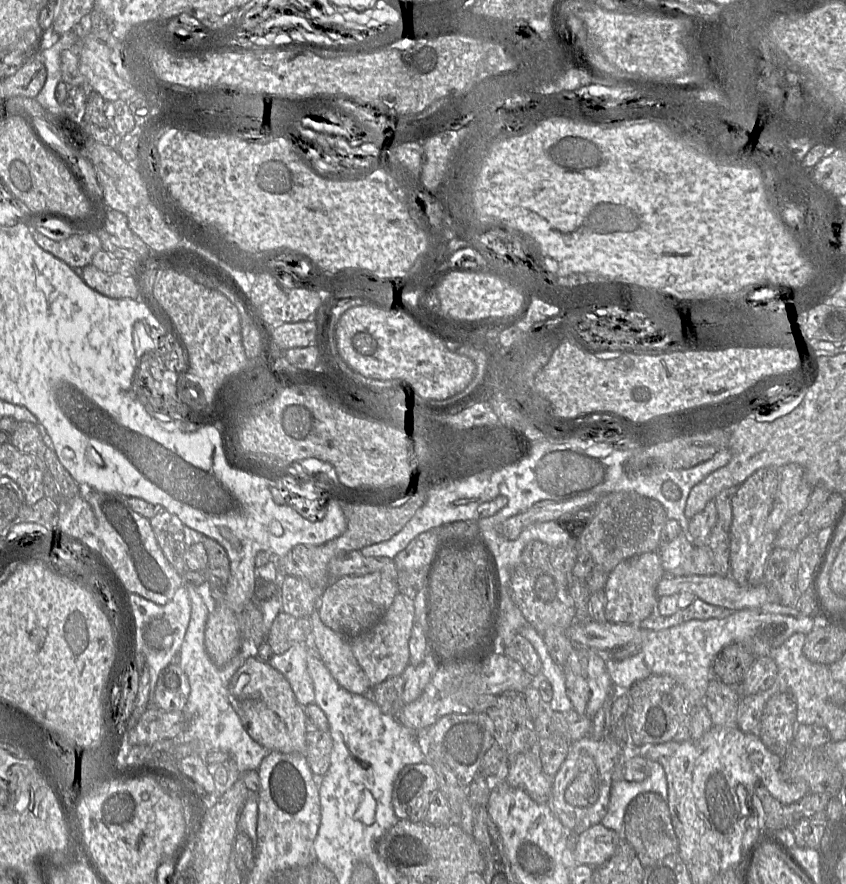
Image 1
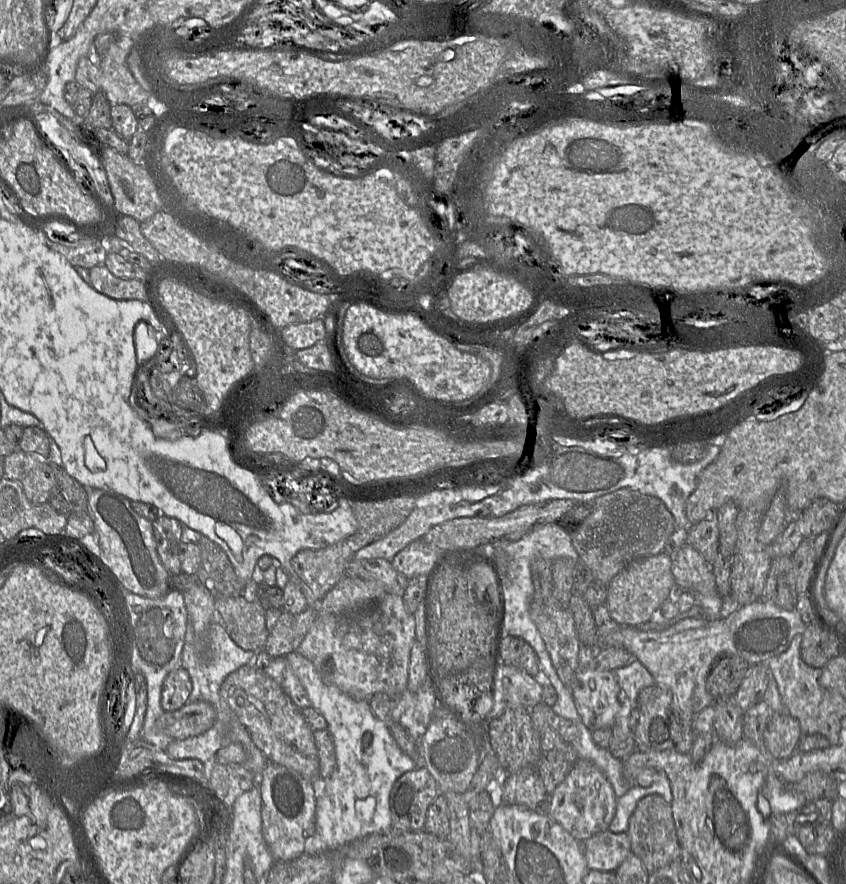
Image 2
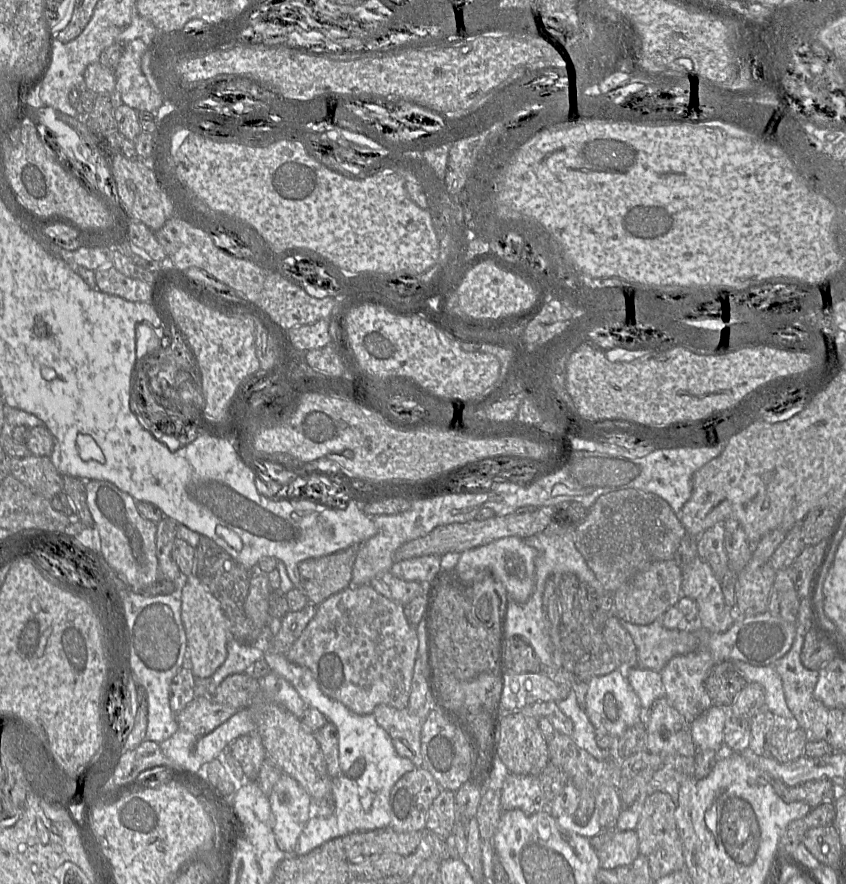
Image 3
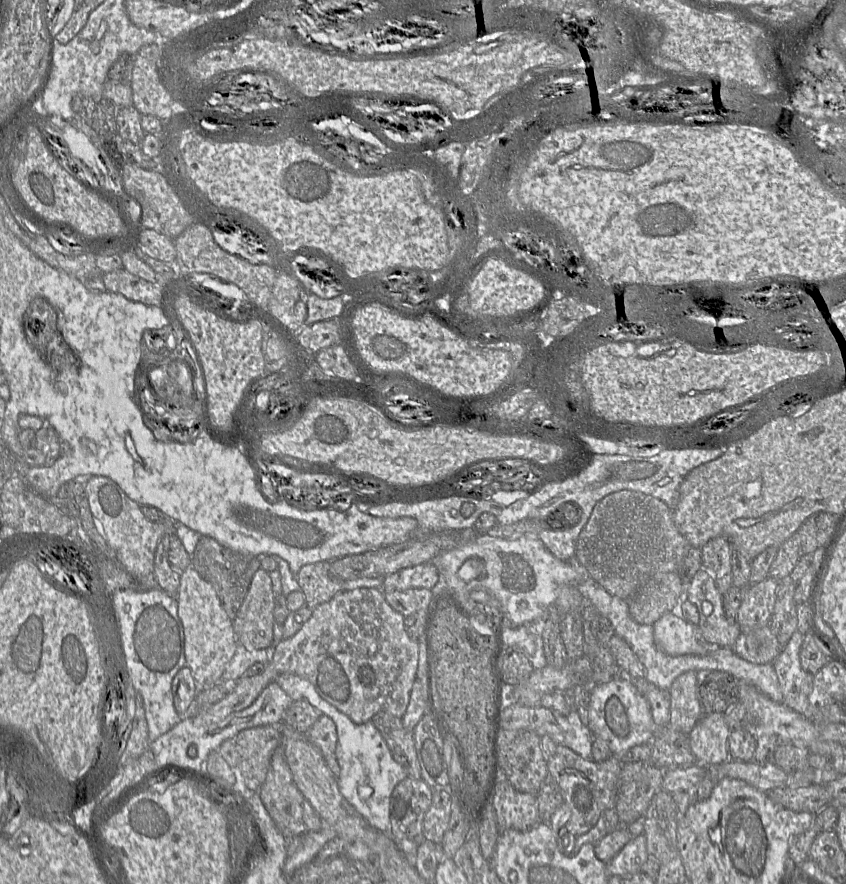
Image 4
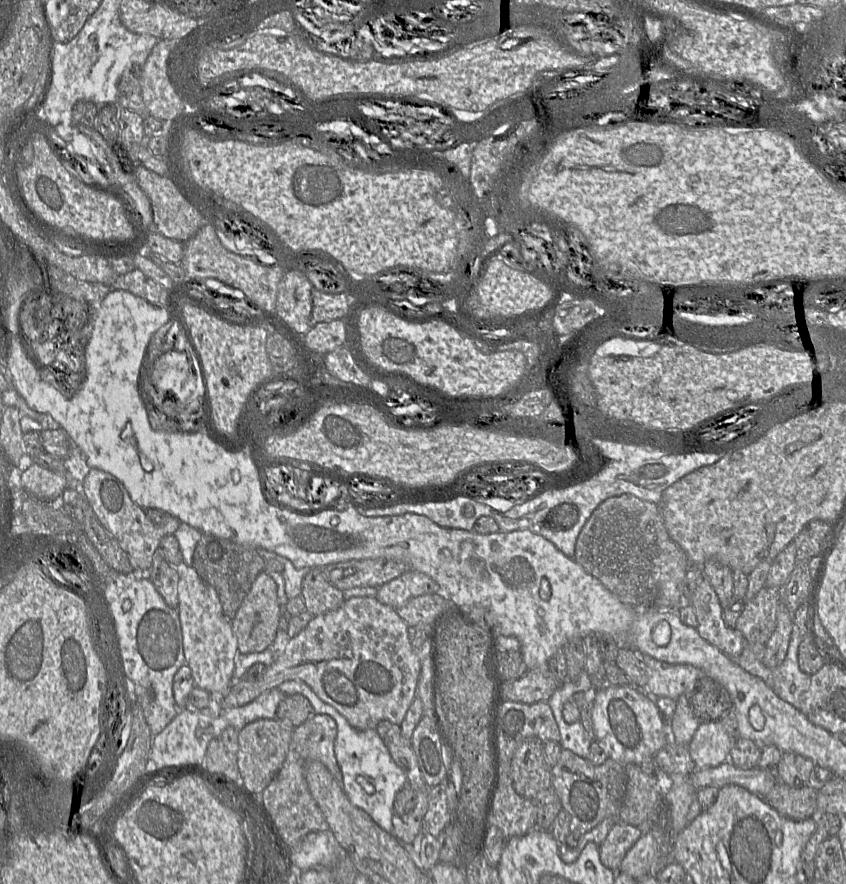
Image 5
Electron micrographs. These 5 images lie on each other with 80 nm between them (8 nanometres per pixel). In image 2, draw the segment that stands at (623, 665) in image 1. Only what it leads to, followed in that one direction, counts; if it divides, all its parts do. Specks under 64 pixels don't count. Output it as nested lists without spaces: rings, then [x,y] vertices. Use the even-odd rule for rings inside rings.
[[[632,659],[626,666],[616,669],[614,675],[622,693],[634,703],[641,690],[656,684],[647,668],[636,659]]]

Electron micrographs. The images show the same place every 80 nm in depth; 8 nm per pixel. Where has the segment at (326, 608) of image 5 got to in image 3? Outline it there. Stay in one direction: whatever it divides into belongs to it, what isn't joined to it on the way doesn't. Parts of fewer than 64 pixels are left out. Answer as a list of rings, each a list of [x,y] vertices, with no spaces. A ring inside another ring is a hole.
[[[360,544],[298,564],[298,573],[309,604],[319,605],[351,584],[354,560]]]

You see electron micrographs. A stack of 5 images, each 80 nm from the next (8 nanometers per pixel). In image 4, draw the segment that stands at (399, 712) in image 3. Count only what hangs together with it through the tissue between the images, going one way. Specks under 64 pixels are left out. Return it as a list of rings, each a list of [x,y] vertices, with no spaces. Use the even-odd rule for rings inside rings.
[[[386,711],[377,712],[372,722],[386,741],[394,759],[406,769],[408,776],[420,779],[421,769],[413,731],[404,727],[402,718]]]

